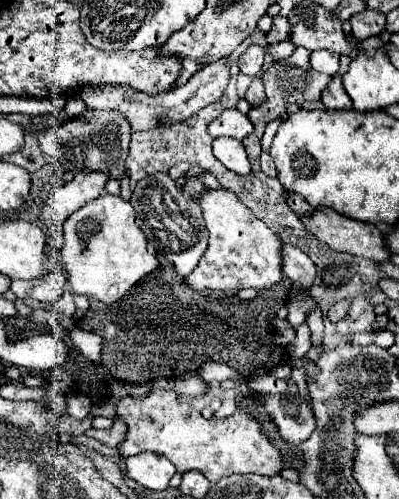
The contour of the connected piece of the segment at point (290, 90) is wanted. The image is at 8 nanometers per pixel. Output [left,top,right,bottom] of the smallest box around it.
[243,47,331,175]

